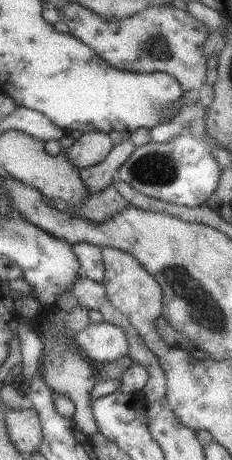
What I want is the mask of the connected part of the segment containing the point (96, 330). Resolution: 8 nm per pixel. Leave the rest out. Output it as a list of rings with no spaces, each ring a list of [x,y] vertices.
[[[104,320],[88,323],[84,329],[74,332],[72,337],[82,355],[95,365],[128,356],[126,334],[118,326]]]

